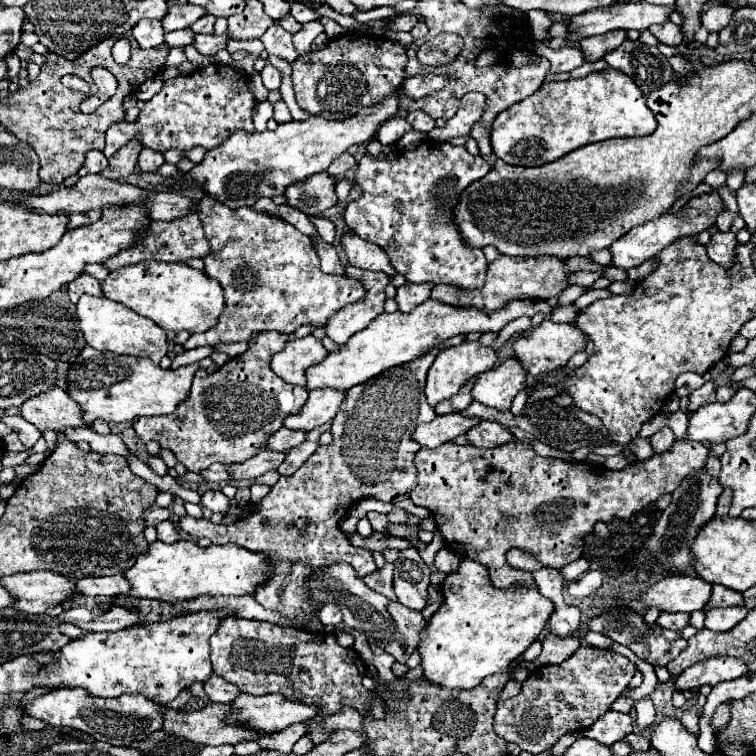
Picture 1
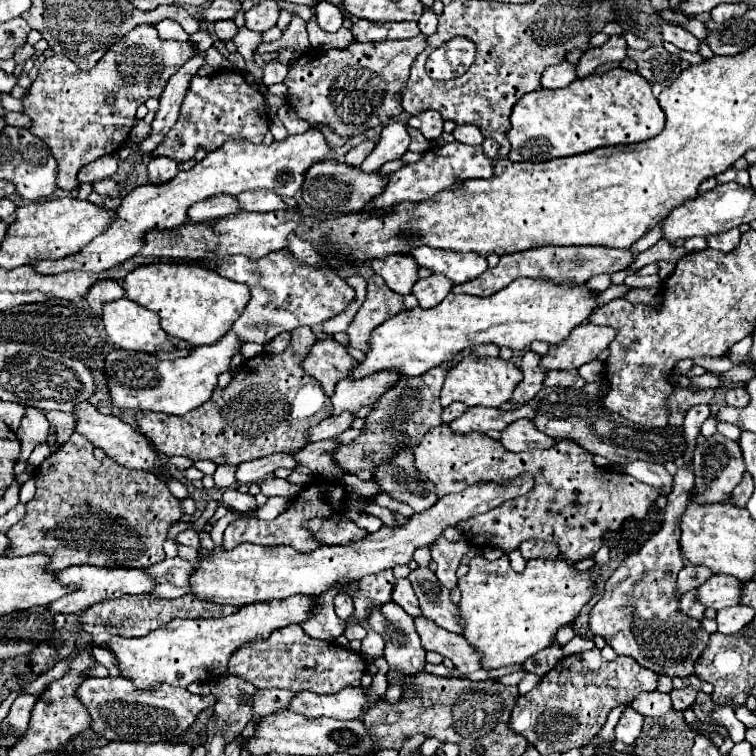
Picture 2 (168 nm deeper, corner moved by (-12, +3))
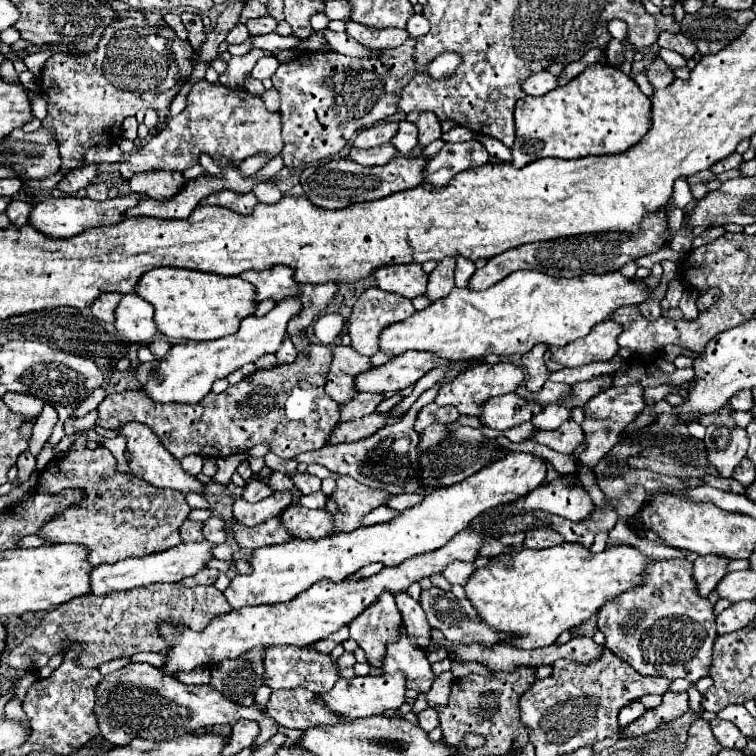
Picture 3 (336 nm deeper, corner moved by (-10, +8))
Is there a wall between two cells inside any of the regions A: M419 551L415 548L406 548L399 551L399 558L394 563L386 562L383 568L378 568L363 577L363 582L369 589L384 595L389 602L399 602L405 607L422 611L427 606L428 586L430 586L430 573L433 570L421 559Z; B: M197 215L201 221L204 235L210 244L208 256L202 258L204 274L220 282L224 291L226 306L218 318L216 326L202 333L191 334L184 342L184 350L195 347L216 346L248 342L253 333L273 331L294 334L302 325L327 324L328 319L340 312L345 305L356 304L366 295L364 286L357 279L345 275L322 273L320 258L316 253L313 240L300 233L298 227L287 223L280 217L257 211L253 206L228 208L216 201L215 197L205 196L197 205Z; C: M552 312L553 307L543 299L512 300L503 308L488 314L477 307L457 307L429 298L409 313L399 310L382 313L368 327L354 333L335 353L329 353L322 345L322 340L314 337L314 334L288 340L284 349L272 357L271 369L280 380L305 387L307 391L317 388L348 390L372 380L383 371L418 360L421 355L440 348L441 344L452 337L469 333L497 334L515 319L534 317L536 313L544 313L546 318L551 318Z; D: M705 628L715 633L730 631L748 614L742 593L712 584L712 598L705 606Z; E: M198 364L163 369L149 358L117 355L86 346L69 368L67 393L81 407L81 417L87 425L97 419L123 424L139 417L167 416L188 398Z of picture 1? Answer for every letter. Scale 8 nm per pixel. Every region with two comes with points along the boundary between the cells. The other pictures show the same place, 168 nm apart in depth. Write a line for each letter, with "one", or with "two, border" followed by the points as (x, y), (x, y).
A: two, border (393, 563), (392, 588), (397, 601)
B: one
C: two, border (329, 353), (305, 371), (305, 386)
D: two, border (744, 606), (712, 607), (705, 610)
E: one

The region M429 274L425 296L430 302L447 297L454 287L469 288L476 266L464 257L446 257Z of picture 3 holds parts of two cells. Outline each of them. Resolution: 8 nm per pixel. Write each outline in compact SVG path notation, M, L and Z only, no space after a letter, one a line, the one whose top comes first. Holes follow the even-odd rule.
M448 256L439 261L437 265L429 274L425 293L430 302L447 297L455 287L456 258Z
M455 257L455 286L459 288L469 288L470 279L473 277L476 266L474 262L465 259L464 257Z

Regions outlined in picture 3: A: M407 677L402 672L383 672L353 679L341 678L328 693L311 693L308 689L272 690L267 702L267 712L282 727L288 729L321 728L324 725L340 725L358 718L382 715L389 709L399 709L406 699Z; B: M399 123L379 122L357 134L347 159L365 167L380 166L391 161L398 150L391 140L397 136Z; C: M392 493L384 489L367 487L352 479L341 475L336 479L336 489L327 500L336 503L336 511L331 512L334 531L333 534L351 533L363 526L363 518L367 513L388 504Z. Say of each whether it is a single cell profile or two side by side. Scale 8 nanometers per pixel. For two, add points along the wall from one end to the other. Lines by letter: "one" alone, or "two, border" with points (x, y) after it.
A: two, border (321, 694), (321, 699), (329, 708), (350, 720)
B: two, border (390, 142), (367, 148), (353, 146)
C: one

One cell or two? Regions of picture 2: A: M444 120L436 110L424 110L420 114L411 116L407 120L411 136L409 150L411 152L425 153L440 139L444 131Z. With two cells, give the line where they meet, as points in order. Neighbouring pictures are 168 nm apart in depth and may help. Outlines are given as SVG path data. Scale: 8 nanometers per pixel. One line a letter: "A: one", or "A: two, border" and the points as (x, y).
A: two, border (408, 125), (416, 127), (434, 143)

